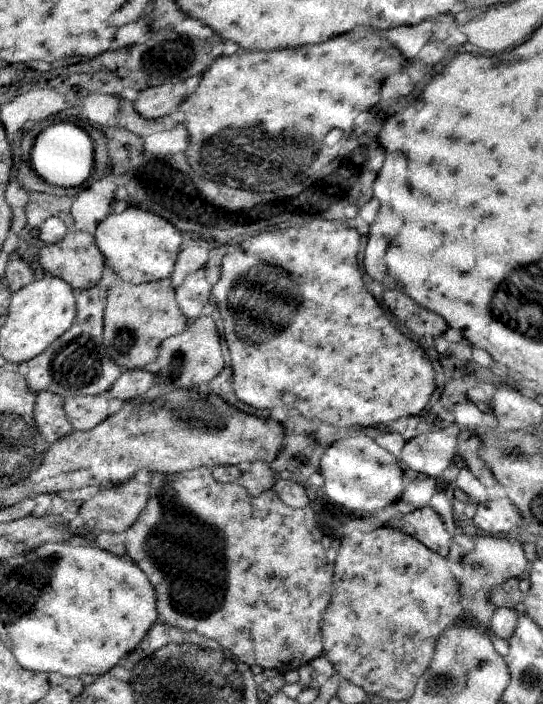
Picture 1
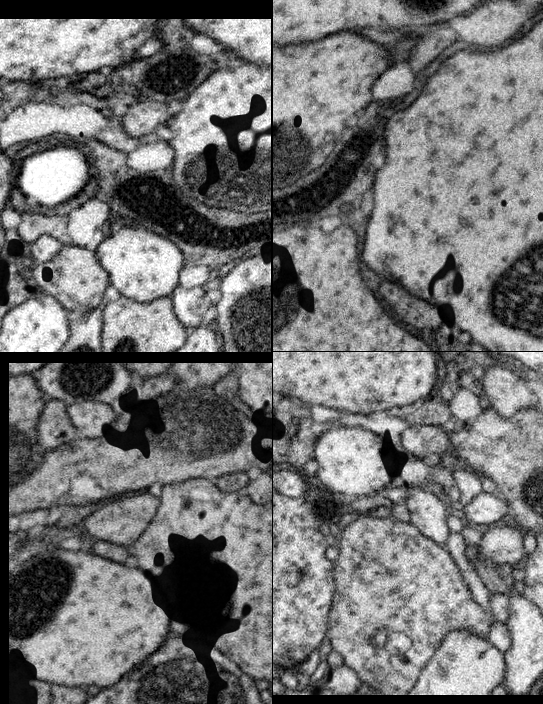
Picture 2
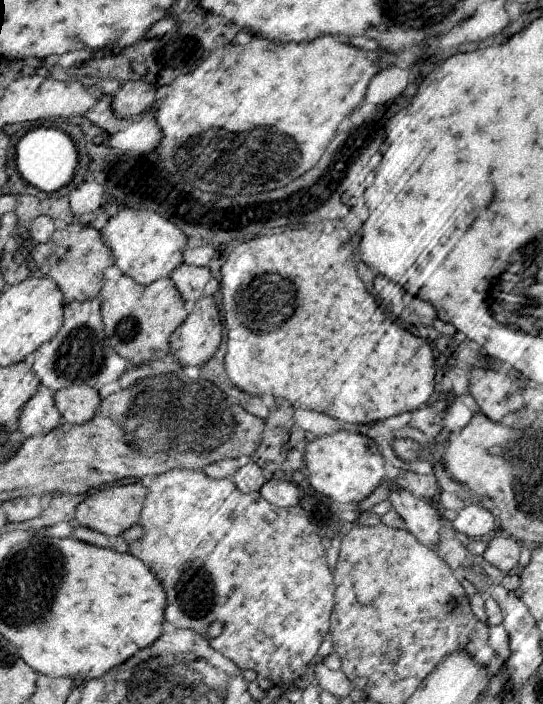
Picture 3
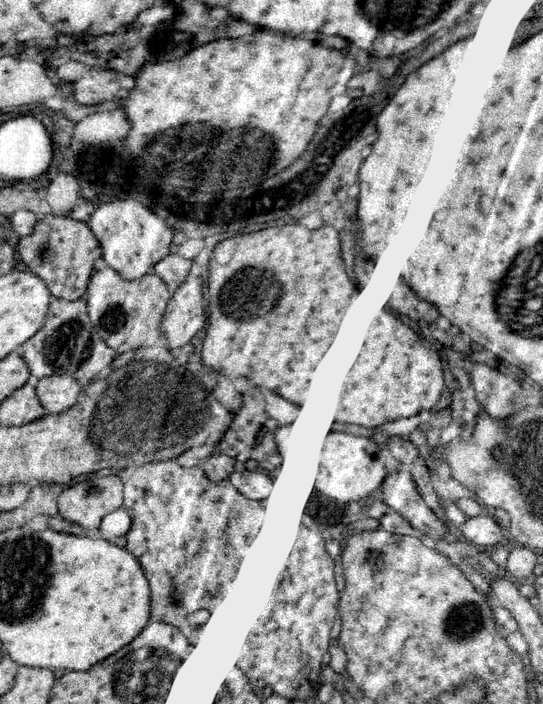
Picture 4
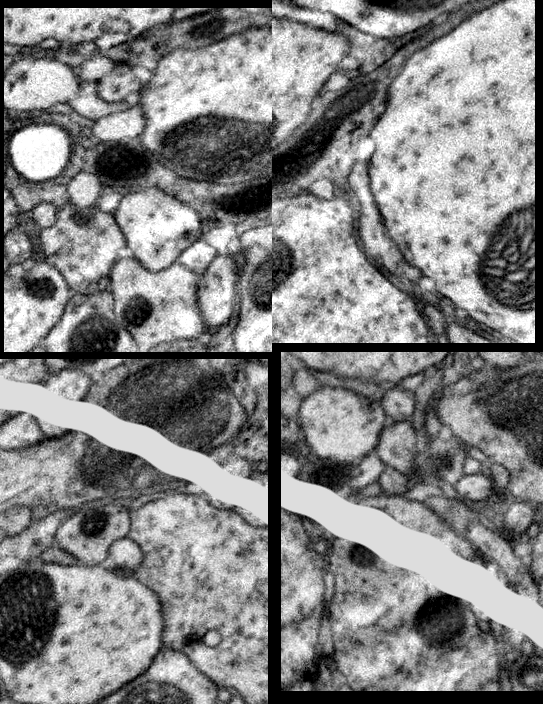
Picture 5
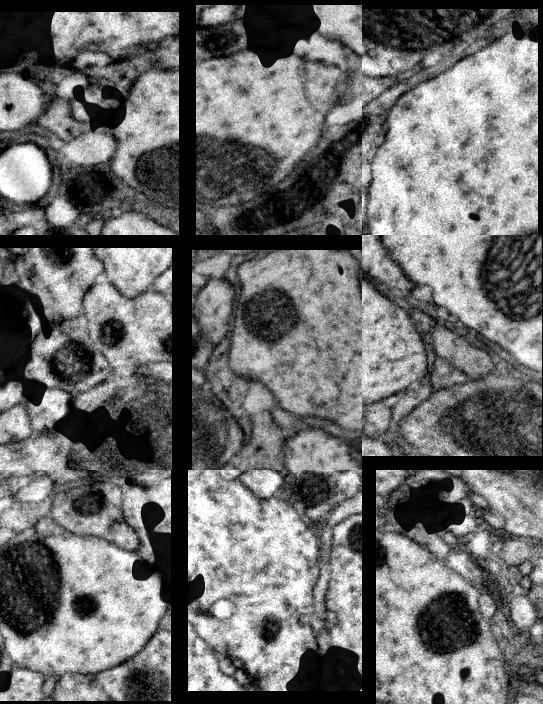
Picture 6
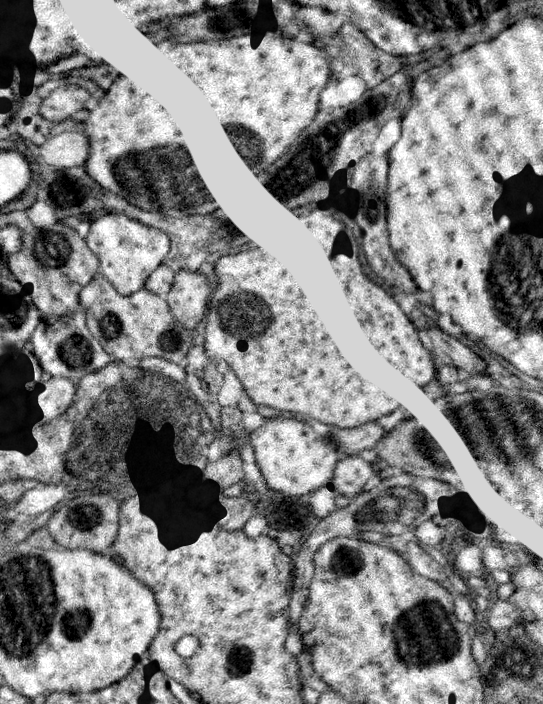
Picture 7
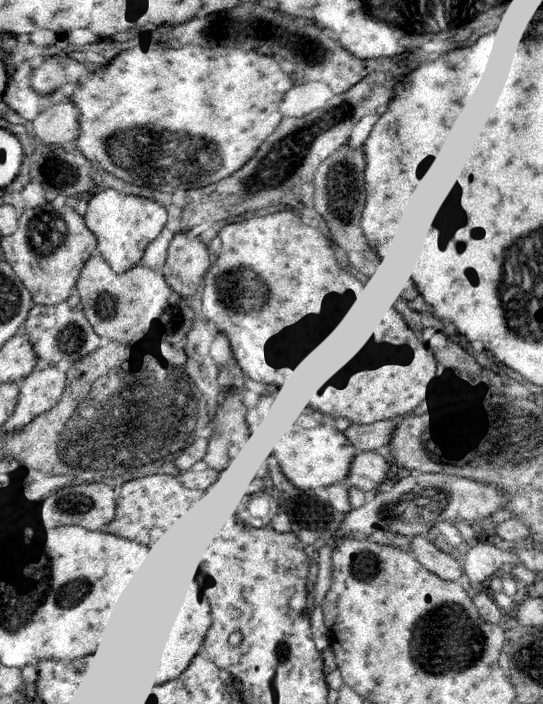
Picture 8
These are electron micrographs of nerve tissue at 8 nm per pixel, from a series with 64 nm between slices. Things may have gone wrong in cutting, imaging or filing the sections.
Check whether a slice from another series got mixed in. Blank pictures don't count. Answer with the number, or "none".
none

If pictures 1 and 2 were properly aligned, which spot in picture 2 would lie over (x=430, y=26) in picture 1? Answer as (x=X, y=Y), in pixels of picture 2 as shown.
(x=431, y=24)

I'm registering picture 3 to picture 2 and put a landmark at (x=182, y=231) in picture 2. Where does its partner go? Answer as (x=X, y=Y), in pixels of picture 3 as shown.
(x=183, y=213)

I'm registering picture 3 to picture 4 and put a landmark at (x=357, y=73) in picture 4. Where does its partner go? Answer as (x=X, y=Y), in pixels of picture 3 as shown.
(x=365, y=77)

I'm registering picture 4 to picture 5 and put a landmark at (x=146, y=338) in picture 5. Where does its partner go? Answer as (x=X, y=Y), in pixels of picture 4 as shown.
(x=119, y=342)

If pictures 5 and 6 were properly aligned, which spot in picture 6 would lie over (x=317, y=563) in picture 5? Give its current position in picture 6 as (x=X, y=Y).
(x=319, y=549)

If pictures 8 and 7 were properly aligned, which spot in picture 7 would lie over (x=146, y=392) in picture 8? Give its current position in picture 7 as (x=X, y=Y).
(x=146, y=404)

